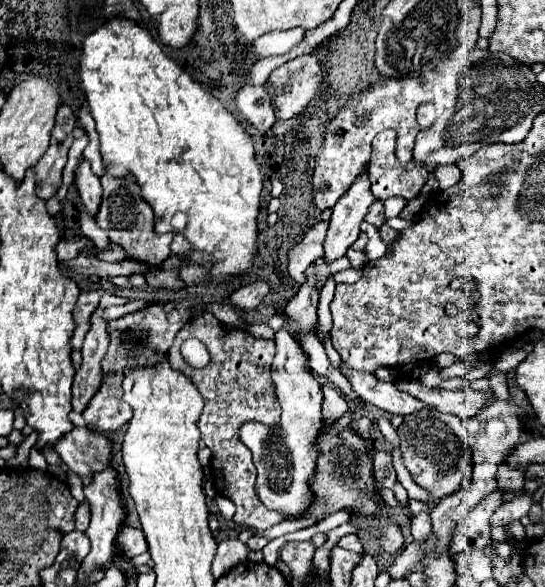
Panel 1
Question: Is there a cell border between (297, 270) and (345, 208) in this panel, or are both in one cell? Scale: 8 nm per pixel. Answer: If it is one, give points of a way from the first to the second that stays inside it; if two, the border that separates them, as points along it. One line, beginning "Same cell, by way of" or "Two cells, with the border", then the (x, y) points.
Two cells, with the border (323, 257), (323, 244), (326, 233), (328, 232), (329, 221)

